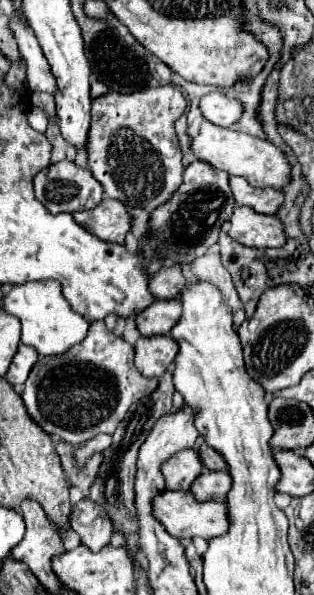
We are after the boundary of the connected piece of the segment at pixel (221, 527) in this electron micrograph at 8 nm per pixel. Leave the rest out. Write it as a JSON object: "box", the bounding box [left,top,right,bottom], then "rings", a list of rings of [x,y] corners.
{"box":[152,490,228,540],"rings":[[[164,490],[158,496],[152,498],[152,514],[156,516],[156,520],[166,528],[166,532],[174,538],[180,540],[190,540],[190,538],[214,538],[224,534],[224,530],[228,530],[228,510],[224,506],[224,502],[198,502],[196,498],[192,498],[190,492],[184,490]]]}

